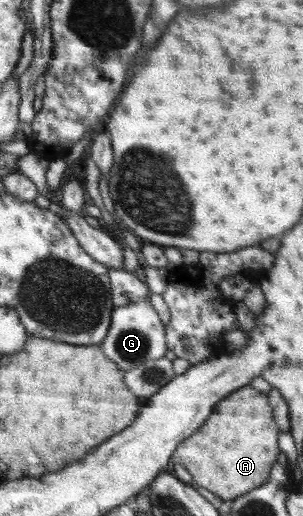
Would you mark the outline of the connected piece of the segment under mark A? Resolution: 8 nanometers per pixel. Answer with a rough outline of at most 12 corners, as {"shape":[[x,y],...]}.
{"shape":[[251,385],[174,452],[226,500],[259,489],[278,428]]}

